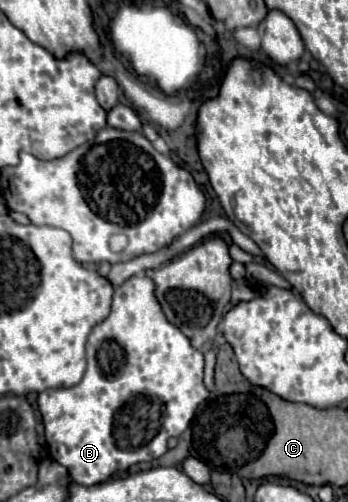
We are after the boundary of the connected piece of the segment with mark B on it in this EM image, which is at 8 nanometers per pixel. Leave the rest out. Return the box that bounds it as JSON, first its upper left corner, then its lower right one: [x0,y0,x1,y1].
[39,276,209,486]

